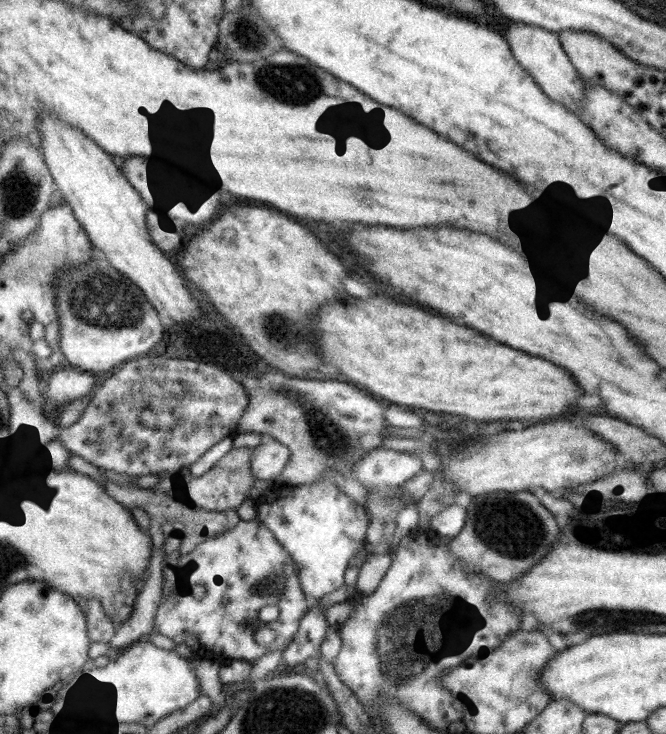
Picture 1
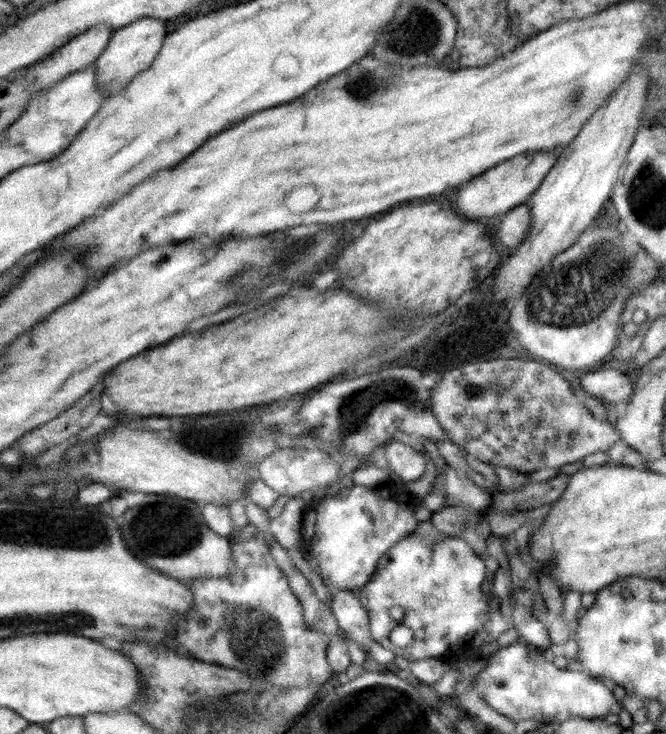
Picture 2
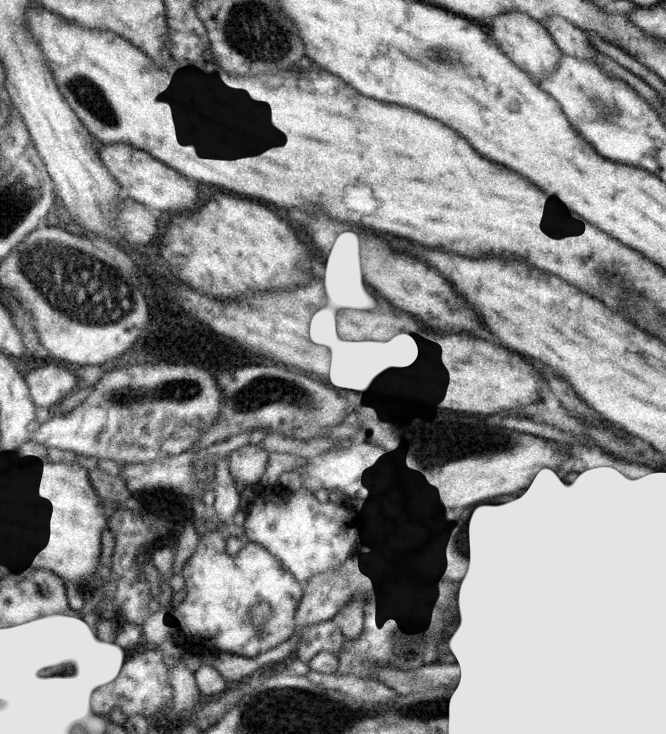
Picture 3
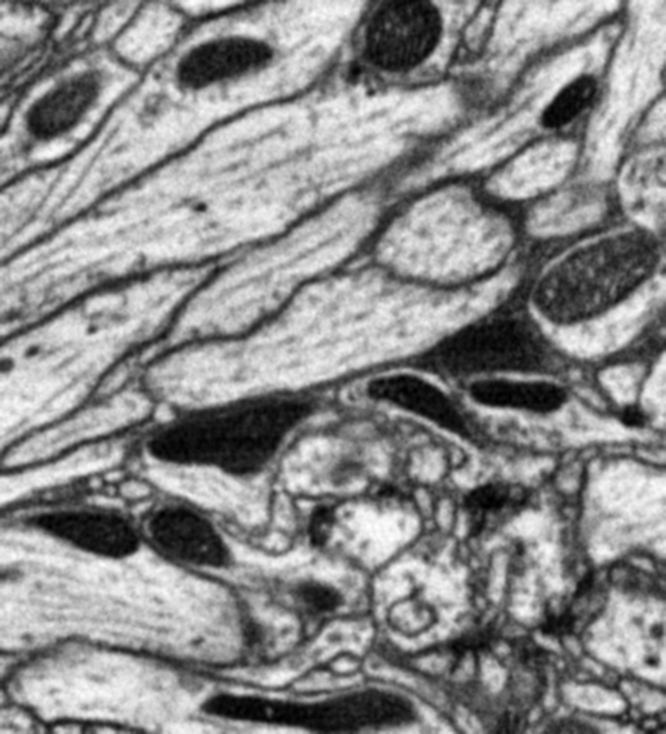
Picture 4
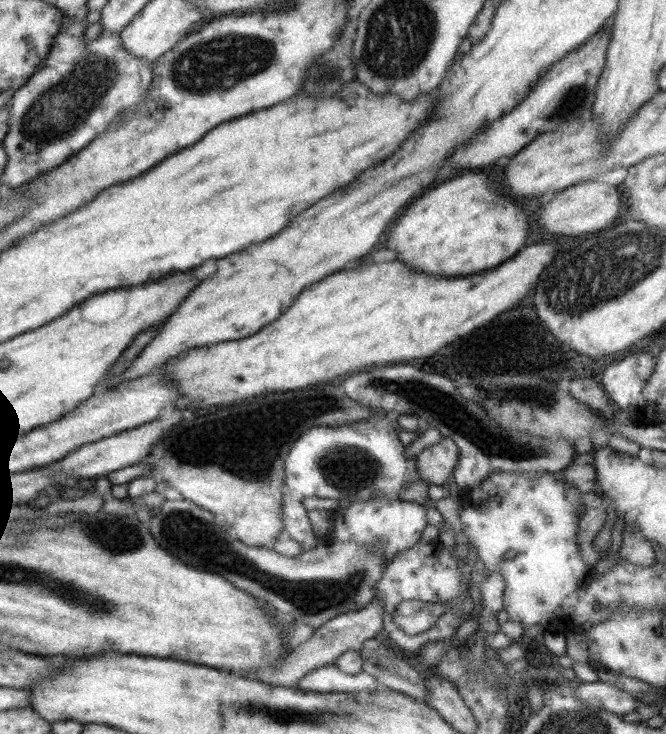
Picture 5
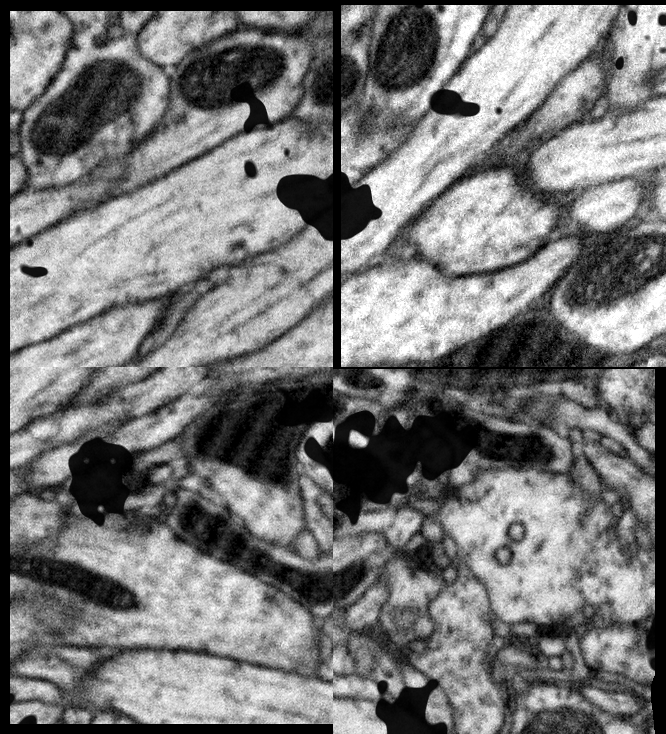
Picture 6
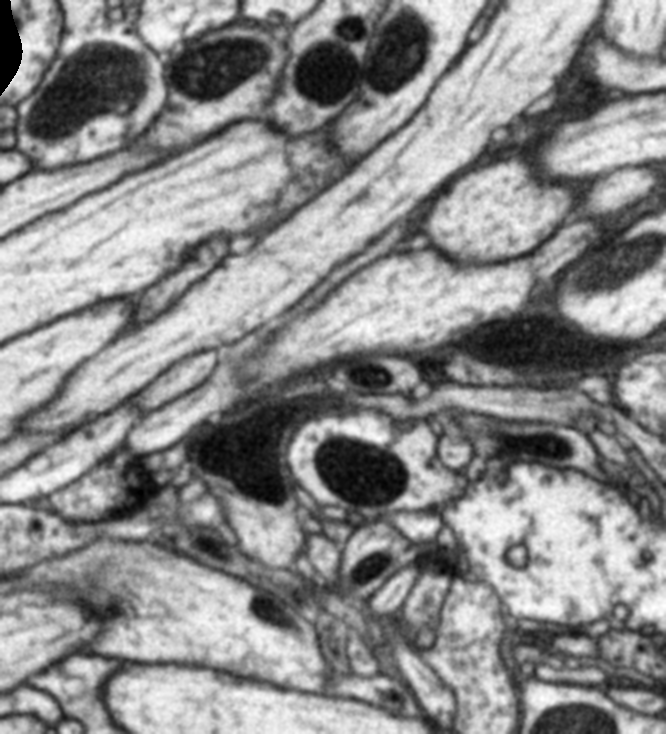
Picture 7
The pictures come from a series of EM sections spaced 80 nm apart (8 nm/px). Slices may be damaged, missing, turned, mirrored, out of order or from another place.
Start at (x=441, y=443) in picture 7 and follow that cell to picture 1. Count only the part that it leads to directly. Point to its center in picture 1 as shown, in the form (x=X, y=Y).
(x=268, y=460)

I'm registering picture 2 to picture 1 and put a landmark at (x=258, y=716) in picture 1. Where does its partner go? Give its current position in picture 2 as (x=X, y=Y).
(x=407, y=716)

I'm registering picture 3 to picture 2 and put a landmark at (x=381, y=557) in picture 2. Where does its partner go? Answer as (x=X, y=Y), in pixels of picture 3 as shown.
(x=284, y=557)

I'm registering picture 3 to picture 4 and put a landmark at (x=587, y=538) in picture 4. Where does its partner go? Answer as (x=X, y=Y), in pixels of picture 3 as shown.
(x=78, y=538)

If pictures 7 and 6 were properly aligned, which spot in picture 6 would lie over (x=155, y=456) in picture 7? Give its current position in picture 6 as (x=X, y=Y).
(x=165, y=445)

